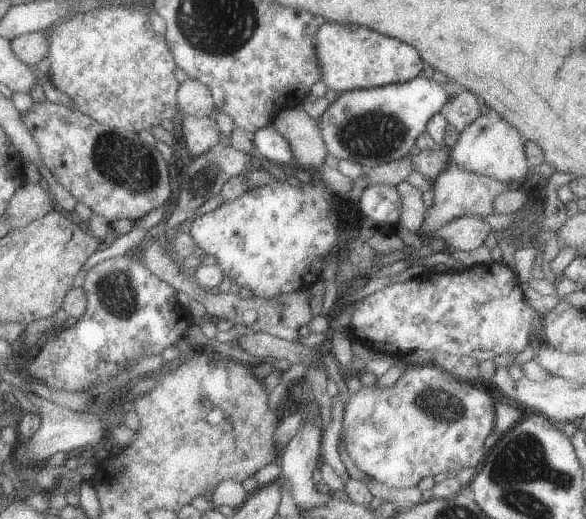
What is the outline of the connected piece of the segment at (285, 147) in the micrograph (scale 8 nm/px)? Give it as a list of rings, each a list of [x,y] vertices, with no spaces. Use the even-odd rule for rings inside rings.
[[[273,124],[257,131],[253,139],[261,153],[275,163],[286,167],[295,165],[294,148],[290,139],[280,134]]]

